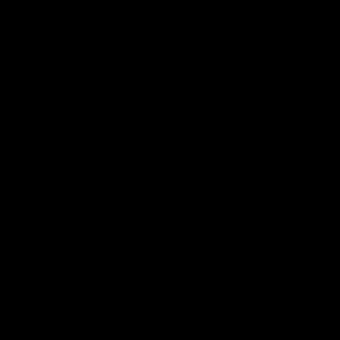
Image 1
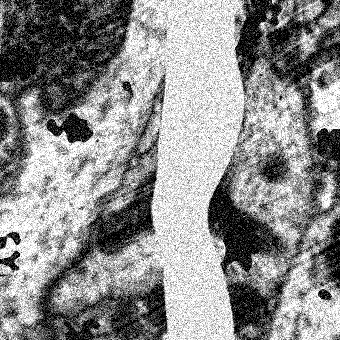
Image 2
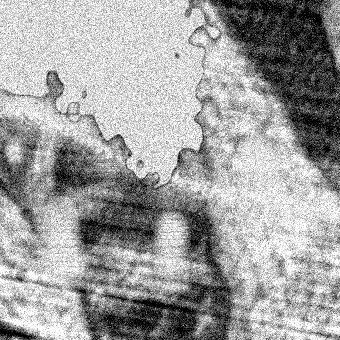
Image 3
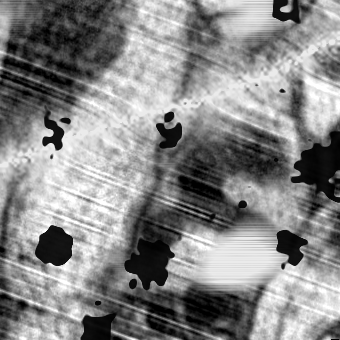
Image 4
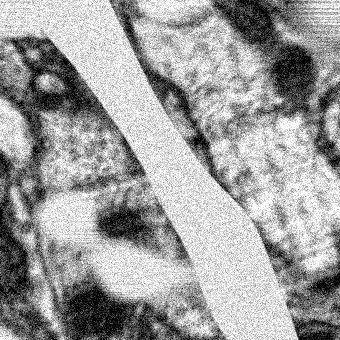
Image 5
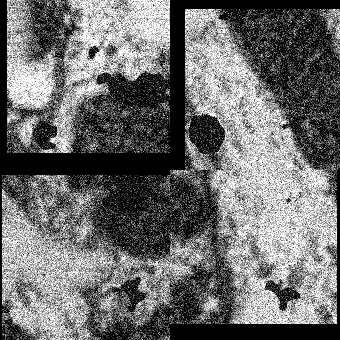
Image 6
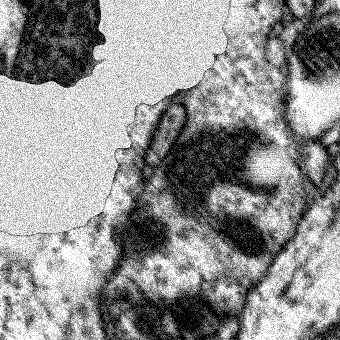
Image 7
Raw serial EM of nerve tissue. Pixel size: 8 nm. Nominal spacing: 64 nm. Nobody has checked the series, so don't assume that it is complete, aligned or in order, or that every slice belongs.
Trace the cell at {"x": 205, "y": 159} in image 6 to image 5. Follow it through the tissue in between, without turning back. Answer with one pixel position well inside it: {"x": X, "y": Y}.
{"x": 177, "y": 116}

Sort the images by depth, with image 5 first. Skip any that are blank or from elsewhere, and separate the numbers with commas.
5, 2, 4, 7, 3, 6

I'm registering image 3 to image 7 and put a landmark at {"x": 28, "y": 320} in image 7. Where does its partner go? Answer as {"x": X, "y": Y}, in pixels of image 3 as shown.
{"x": 303, "y": 318}

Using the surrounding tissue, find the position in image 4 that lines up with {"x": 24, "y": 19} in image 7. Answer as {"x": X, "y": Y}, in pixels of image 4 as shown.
{"x": 12, "y": 24}

